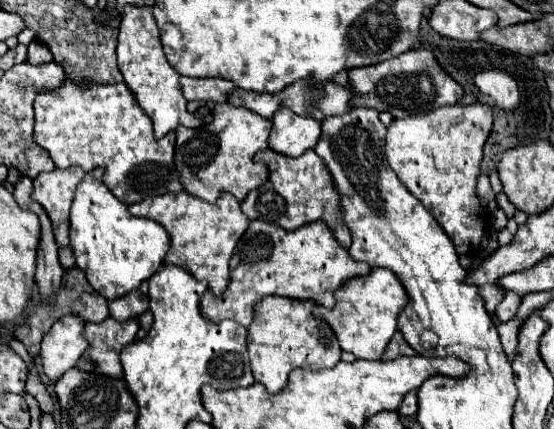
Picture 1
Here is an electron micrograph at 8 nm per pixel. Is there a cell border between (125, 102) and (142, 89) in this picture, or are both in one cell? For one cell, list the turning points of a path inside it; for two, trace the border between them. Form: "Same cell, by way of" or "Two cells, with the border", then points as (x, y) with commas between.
Two cells, with the border (124, 82), (133, 91), (137, 103), (151, 118), (155, 135), (158, 138), (164, 137), (171, 131), (175, 131)

